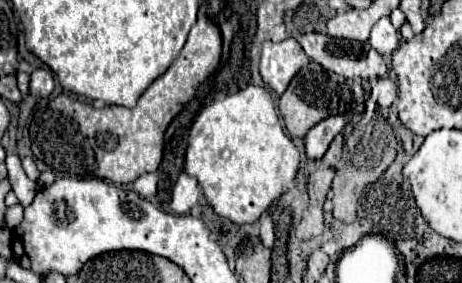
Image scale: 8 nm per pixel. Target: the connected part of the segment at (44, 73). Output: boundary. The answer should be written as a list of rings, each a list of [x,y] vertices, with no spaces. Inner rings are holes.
[[[39,68],[31,74],[31,86],[29,86],[29,94],[33,96],[49,96],[53,92],[53,74],[45,68]]]

